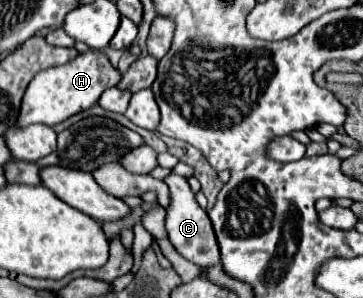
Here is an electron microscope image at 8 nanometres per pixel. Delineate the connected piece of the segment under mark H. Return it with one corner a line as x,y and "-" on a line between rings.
88,50
84,54
78,54
74,60
56,66
56,68
48,68
40,74
34,76
34,80
28,84
26,94
22,98
22,108
20,108
20,116
16,126
18,128
26,128
30,124
46,124
46,126
54,126
58,122
64,122
66,118
74,116
76,112
82,112
90,106
94,106
100,98
100,94
110,88
116,86
120,80
120,72
116,68
112,68
108,56
102,50

